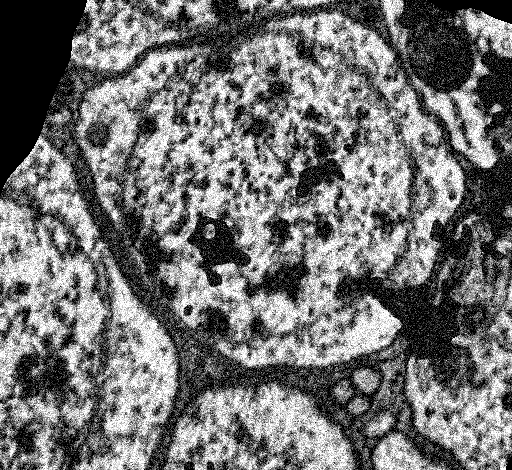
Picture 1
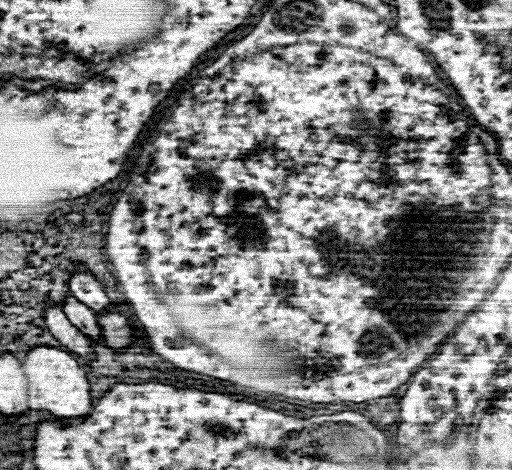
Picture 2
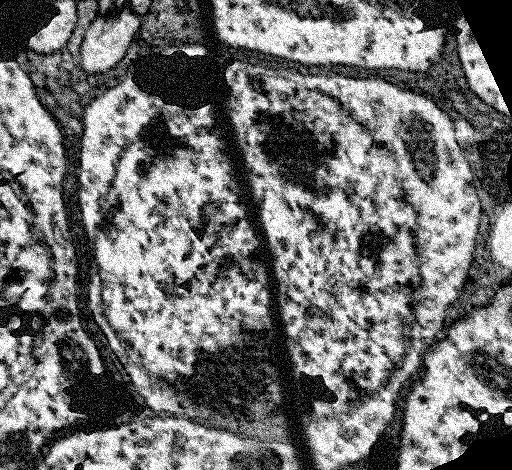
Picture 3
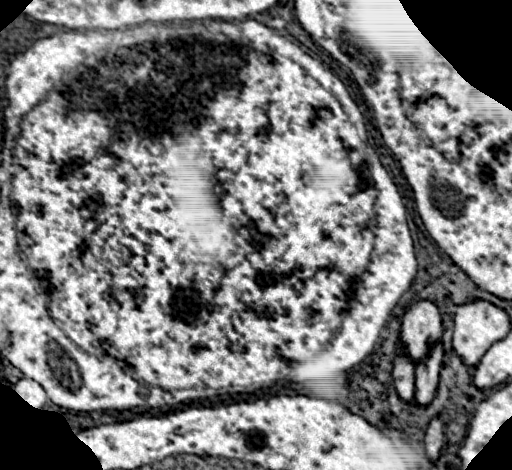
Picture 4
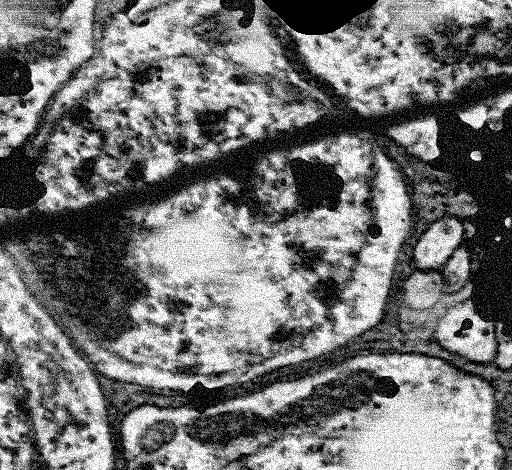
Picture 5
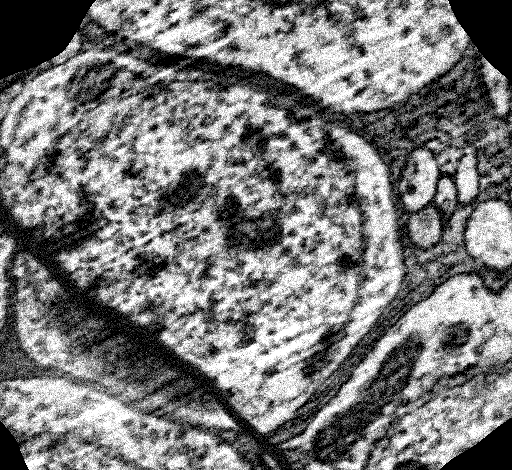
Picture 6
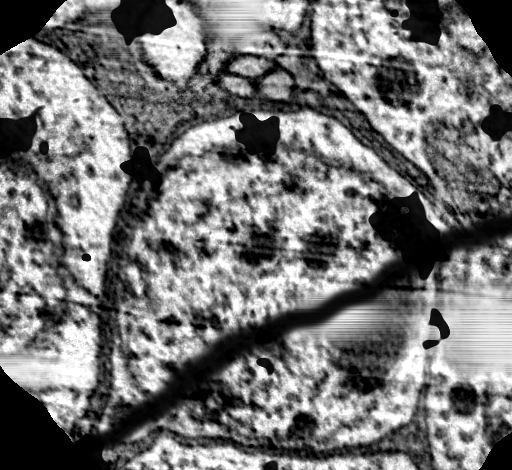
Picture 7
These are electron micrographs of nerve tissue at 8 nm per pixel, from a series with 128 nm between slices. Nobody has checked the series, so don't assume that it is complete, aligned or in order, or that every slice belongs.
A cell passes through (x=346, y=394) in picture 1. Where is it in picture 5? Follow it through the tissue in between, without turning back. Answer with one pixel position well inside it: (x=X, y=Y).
(x=432, y=252)

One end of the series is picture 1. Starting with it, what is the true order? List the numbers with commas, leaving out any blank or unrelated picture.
1, 7, 2, 6, 5, 4, 3

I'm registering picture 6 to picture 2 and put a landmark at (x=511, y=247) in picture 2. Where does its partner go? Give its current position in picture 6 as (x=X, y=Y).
(x=61, y=364)

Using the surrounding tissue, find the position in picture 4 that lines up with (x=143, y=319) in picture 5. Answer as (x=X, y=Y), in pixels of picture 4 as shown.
(x=253, y=87)

